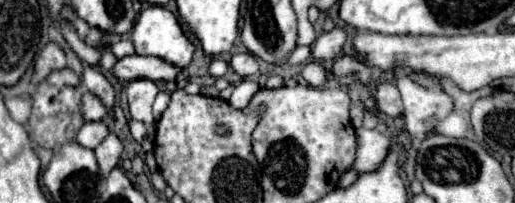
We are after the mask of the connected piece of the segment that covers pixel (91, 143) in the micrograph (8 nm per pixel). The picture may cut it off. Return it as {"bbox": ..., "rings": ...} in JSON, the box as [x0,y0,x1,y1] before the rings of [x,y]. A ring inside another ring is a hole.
{"bbox":[75,122,109,150],"rings":[[[85,122],[83,128],[75,136],[75,142],[81,144],[83,148],[95,150],[103,142],[103,138],[107,134],[109,134],[109,130],[107,130],[105,124],[101,124],[101,122]]]}

